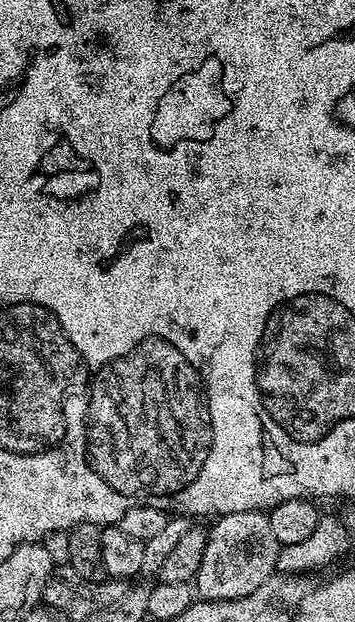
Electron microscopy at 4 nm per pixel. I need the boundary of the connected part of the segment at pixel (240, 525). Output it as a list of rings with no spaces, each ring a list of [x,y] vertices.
[[[246,510],[224,514],[215,524],[215,534],[213,530],[205,556],[201,556],[201,568],[193,580],[198,597],[209,602],[237,600],[257,592],[279,566],[281,547],[277,536],[273,536],[270,517],[261,510]]]

